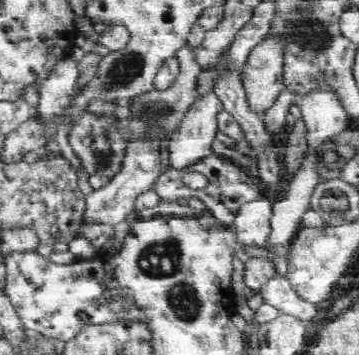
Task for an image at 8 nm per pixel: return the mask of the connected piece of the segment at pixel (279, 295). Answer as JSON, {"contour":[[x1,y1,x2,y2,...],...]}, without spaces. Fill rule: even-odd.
{"contour":[[277,274,260,288,264,302,271,304,282,313,290,314,299,318,300,321,309,323,316,320,316,315,325,304,314,304,304,300,297,294,290,281,284,276]]}

